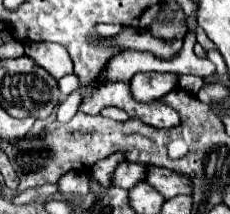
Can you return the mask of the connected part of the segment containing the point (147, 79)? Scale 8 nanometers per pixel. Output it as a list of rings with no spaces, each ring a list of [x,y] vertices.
[[[135,73],[129,81],[131,85],[131,93],[133,97],[137,97],[137,101],[157,101],[161,99],[165,93],[169,93],[171,89],[177,87],[177,75],[173,73]]]

